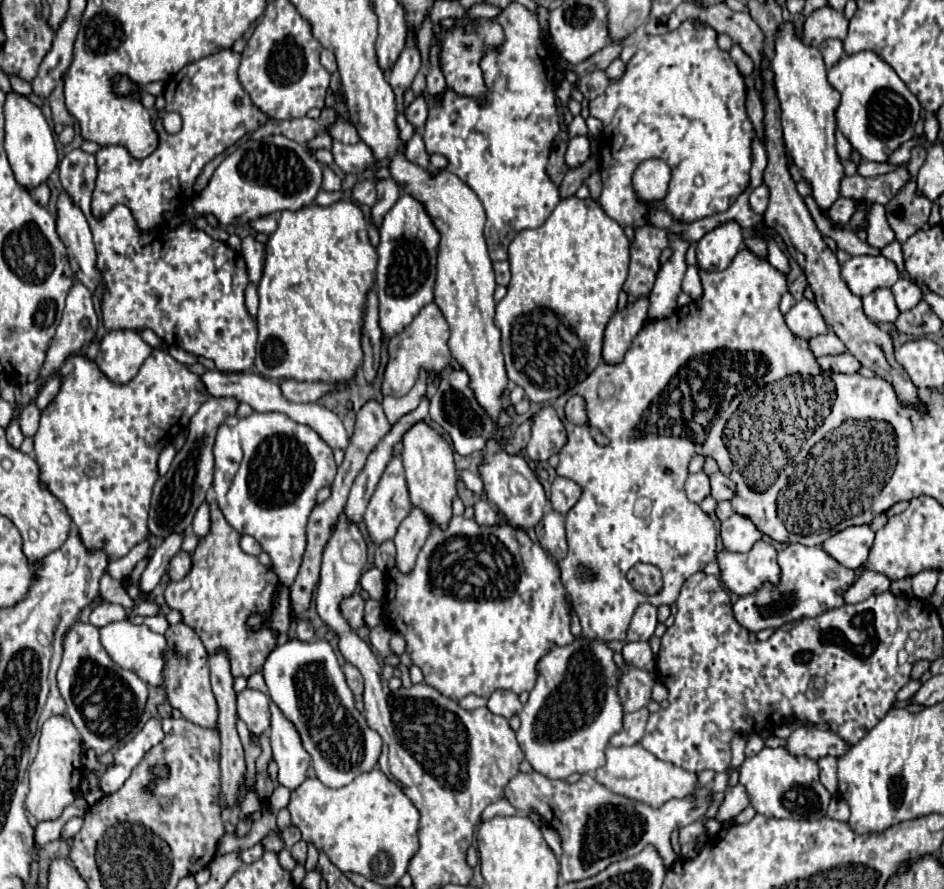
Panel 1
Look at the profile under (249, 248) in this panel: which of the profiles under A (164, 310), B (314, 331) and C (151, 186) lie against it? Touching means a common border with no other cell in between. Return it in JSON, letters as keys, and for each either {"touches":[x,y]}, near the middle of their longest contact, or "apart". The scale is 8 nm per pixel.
{"A":{"touches":[245,266]},"B":{"touches":[263,264]},"C":"apart"}

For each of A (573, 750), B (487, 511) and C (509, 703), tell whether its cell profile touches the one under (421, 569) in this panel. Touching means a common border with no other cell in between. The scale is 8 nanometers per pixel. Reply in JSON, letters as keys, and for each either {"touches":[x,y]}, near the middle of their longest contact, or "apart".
{"A":{"touches":[541,657]},"B":{"touches":[484,525]},"C":{"touches":[503,689]}}

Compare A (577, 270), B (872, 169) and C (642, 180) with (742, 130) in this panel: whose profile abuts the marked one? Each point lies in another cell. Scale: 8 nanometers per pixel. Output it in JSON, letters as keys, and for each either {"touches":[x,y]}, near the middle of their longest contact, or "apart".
{"A":{"touches":[607,214]},"B":"apart","C":{"touches":[668,183]}}

